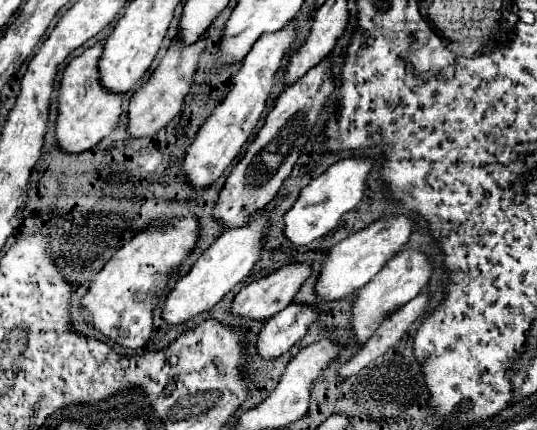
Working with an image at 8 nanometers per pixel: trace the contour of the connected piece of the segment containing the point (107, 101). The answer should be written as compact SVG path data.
M102 42L84 50L80 56L72 58L64 68L58 88L58 118L56 118L56 144L64 154L80 154L94 148L104 136L118 128L122 118L124 96L114 96L98 84L98 54L102 52Z

